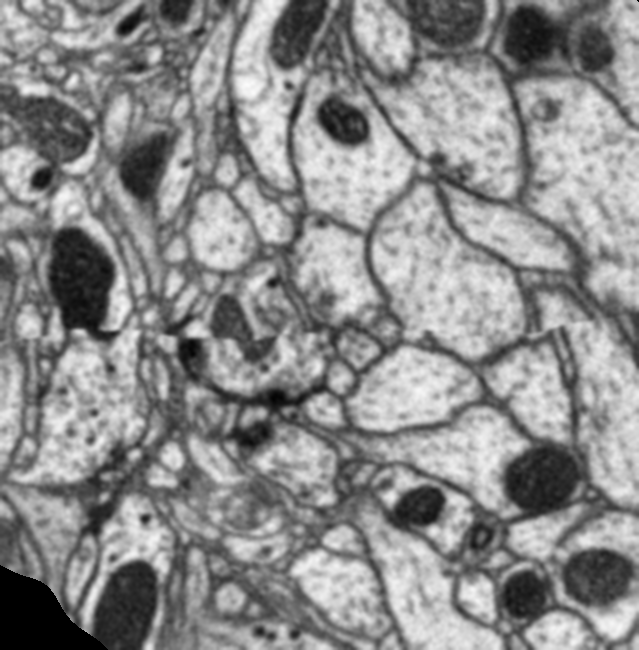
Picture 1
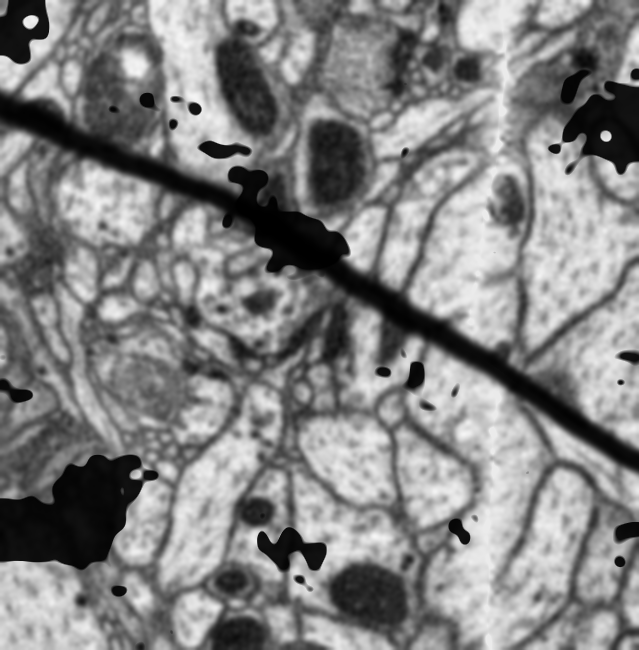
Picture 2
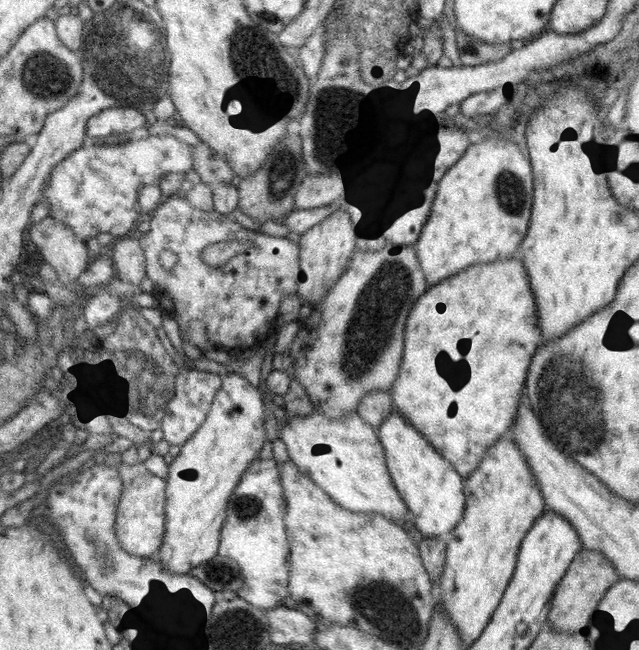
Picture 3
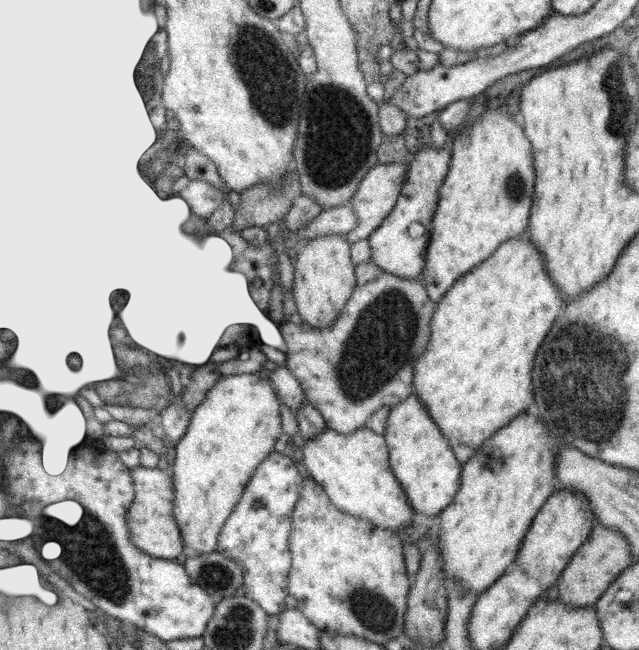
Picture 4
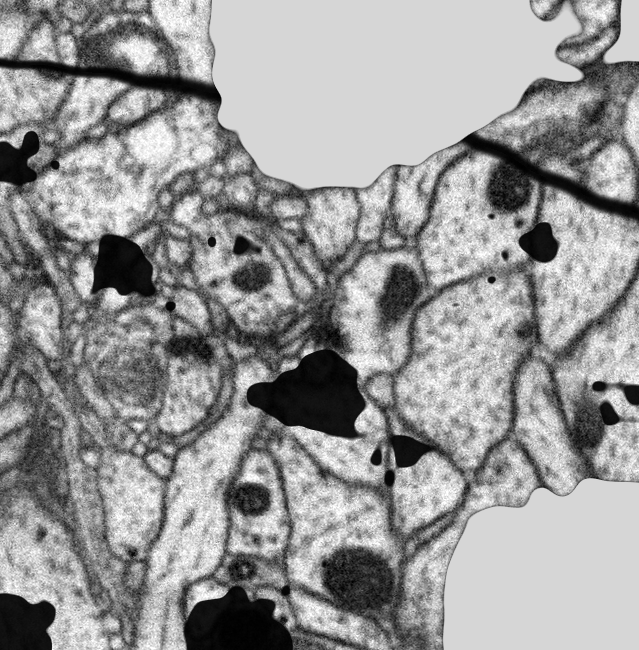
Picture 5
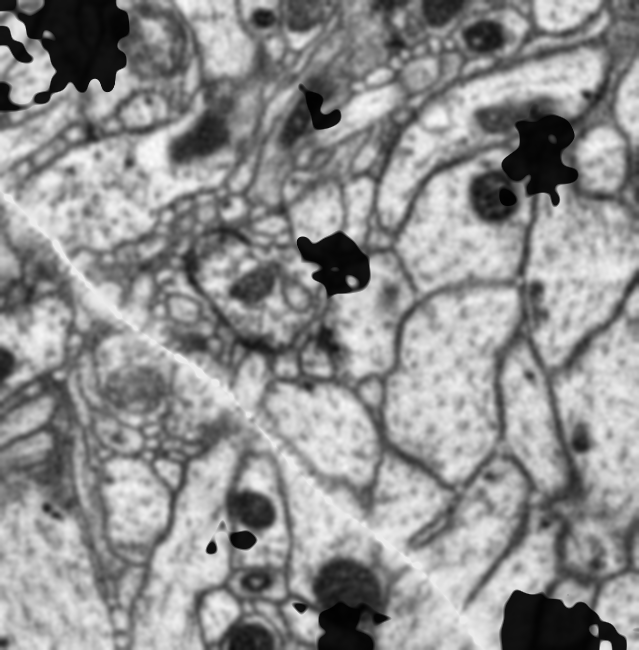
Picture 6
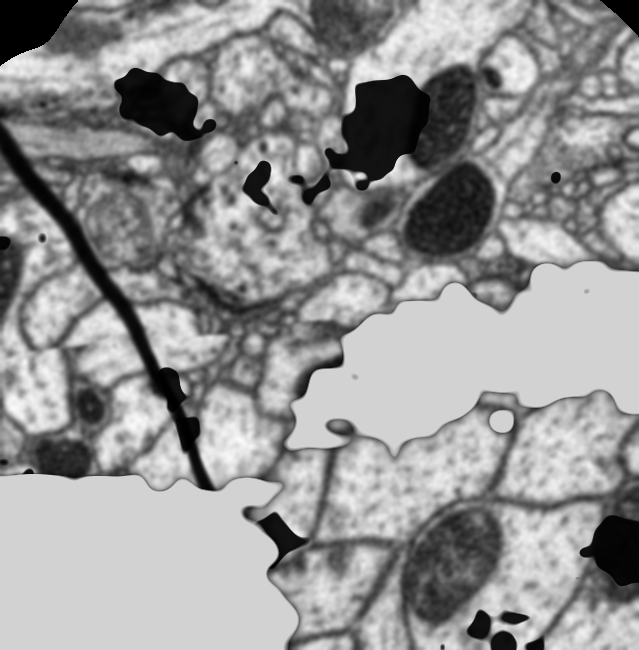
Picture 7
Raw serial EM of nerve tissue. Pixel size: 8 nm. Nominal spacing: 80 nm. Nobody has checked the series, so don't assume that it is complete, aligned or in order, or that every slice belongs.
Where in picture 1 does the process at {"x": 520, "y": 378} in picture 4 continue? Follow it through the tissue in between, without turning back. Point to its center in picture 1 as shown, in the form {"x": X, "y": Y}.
{"x": 453, "y": 299}

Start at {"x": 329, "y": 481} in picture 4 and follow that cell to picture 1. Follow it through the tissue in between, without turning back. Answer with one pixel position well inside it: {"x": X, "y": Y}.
{"x": 413, "y": 387}

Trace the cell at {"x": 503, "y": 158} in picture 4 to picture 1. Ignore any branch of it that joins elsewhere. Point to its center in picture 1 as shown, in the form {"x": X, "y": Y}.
{"x": 350, "y": 158}

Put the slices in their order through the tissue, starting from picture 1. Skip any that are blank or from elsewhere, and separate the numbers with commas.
1, 6, 5, 2, 3, 7, 4

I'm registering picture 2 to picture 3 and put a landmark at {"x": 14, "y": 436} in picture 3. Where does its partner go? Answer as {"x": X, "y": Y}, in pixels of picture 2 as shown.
{"x": 12, "y": 430}

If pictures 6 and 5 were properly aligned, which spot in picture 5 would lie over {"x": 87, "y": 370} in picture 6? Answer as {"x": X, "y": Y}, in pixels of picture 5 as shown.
{"x": 83, "y": 358}

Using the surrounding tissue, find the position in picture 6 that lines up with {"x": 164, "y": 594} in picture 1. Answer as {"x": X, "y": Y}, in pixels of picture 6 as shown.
{"x": 8, "y": 393}

